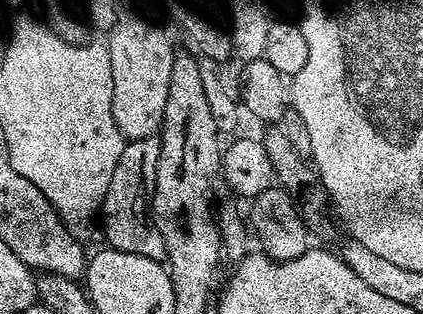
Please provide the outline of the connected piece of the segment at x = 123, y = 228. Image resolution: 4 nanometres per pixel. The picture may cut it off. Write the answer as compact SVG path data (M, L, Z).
M157 136L127 141L116 171L112 171L112 183L102 200L100 225L106 228L105 244L111 249L142 255L144 259L165 262L164 235L152 216L151 197L156 183L156 167L160 163L161 140Z

